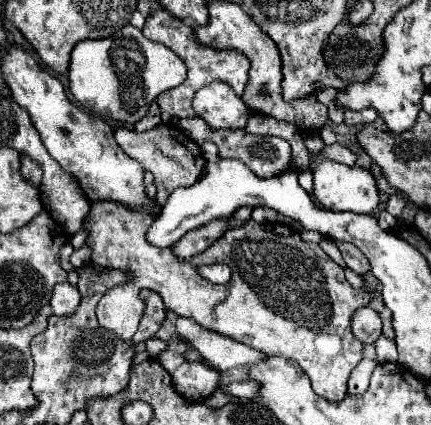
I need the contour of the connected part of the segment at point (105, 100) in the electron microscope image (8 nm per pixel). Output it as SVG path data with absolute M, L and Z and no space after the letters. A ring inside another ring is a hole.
M127 24L109 38L83 40L73 48L69 90L87 112L133 126L147 114L151 102L161 92L179 86L185 80L185 74L185 64L177 54L173 54L173 50L147 40L139 28Z

